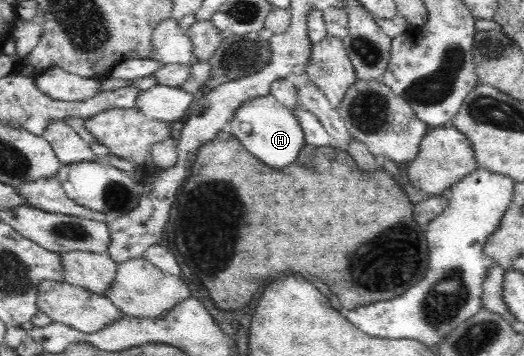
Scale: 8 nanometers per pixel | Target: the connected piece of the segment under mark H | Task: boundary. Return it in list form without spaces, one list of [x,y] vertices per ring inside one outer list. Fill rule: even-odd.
[[[271,93],[241,103],[229,123],[228,130],[257,159],[275,169],[283,169],[295,163],[301,149],[307,145],[305,133],[295,116],[295,111],[287,109]]]

